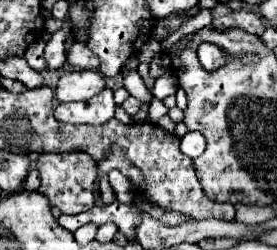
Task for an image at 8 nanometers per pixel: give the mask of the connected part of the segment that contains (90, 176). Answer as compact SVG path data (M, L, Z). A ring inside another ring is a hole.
M85 152L71 154L41 154L35 162L35 168L41 174L39 192L49 198L51 206L57 206L63 214L87 212L93 206L93 182L97 176L97 166L91 156Z

